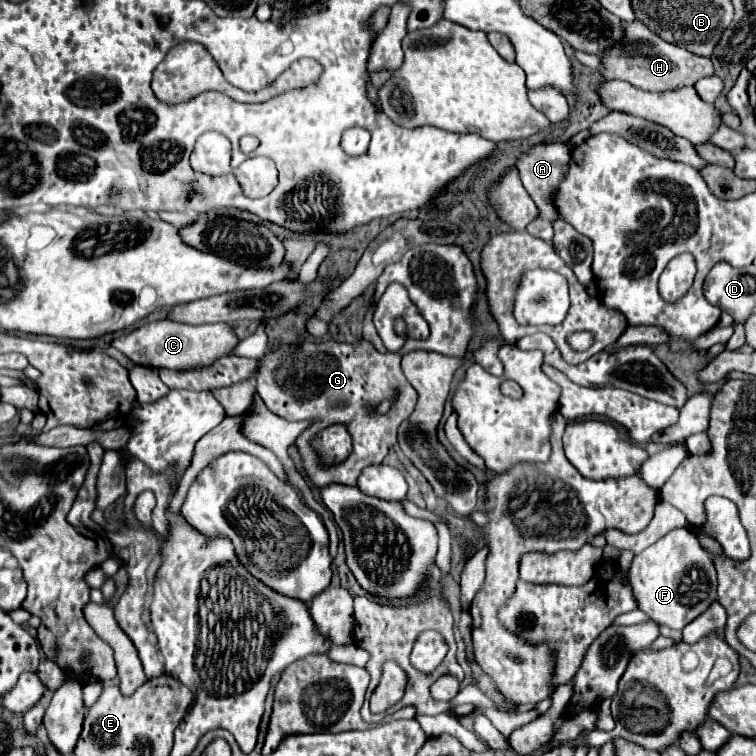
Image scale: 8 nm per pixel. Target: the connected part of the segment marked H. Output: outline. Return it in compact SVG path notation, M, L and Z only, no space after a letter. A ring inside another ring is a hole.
M641 21L627 23L625 43L617 49L605 51L601 55L601 59L603 59L601 73L607 79L621 79L621 81L639 85L641 89L647 89L647 91L671 91L671 89L691 87L697 83L695 85L697 93L701 93L701 97L705 97L705 101L711 101L711 103L723 91L723 81L717 75L713 75L711 59L699 57L695 53L689 53L681 47L675 47L675 45L663 41L659 35L649 31ZM703 77L707 77L707 79L703 79Z

